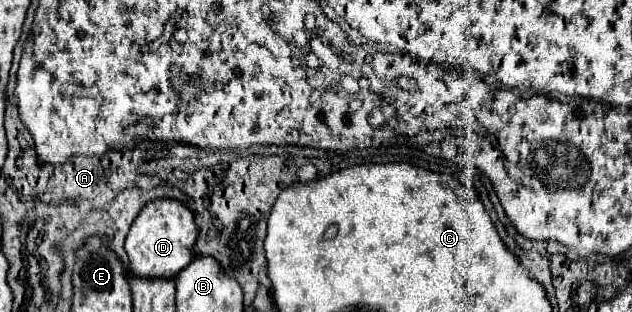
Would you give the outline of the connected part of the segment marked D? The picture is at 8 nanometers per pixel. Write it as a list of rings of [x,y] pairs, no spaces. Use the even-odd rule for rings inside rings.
[[[151,200],[131,224],[125,240],[129,254],[129,272],[141,278],[175,278],[195,256],[193,248],[197,242],[199,228],[193,212],[179,200]]]

